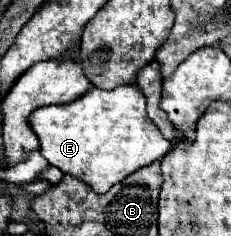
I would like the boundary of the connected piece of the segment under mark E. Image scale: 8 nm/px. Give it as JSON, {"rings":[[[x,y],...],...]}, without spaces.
{"rings":[[[135,84],[117,86],[115,90],[91,88],[69,104],[37,108],[29,124],[39,138],[43,158],[65,174],[87,182],[99,194],[171,150],[171,142],[149,120],[145,96]]]}

